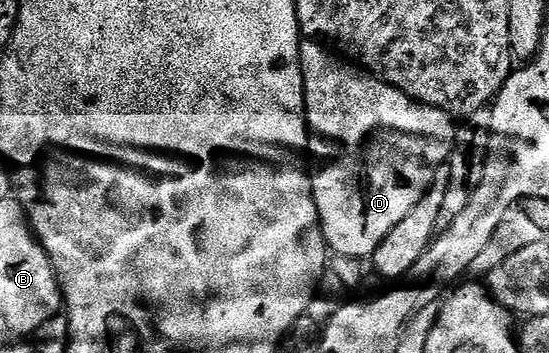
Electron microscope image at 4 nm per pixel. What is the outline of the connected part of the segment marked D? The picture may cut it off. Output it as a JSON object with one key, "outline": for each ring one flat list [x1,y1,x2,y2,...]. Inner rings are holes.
{"outline":[[300,42,299,64,303,74,303,107,307,111,307,125,312,136,320,135,323,138,312,138,309,143,309,151,310,154,315,154,319,159,327,159,311,175,311,195,315,198,317,205,319,227,323,230,323,239,334,254,336,251,337,254,344,255,347,259,366,260,377,249,377,245,381,245,381,241,385,241,385,236,410,213,413,205,417,205,417,201,421,201,421,197,427,192,433,181,435,170,446,164,455,144,456,124,453,122,452,116,447,115,441,109,410,99,408,95,401,93,396,87,386,83,385,80,377,79,374,75,362,69,356,69,350,62,344,61,338,54,332,53,324,47,322,43]]}

